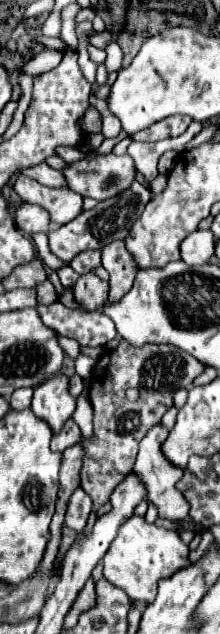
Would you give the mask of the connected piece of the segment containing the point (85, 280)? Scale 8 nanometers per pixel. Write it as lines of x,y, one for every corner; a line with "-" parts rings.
86,273
74,287
74,301
86,311
96,311
106,303
108,281
98,279
94,273

